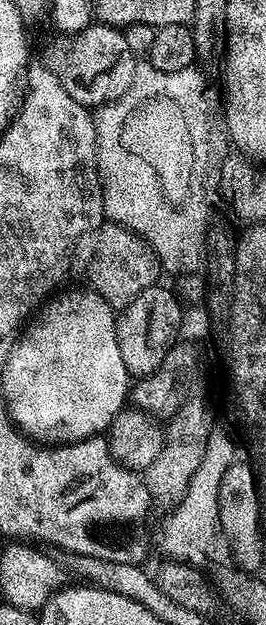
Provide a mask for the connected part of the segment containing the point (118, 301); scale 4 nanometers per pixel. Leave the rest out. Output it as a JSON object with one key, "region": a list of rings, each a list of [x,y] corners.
{"region":[[[105,223],[94,234],[92,257],[87,258],[88,281],[92,292],[97,293],[114,311],[123,311],[142,295],[152,285],[157,284],[162,266],[156,260],[156,253],[138,236],[129,229],[115,223]]]}

